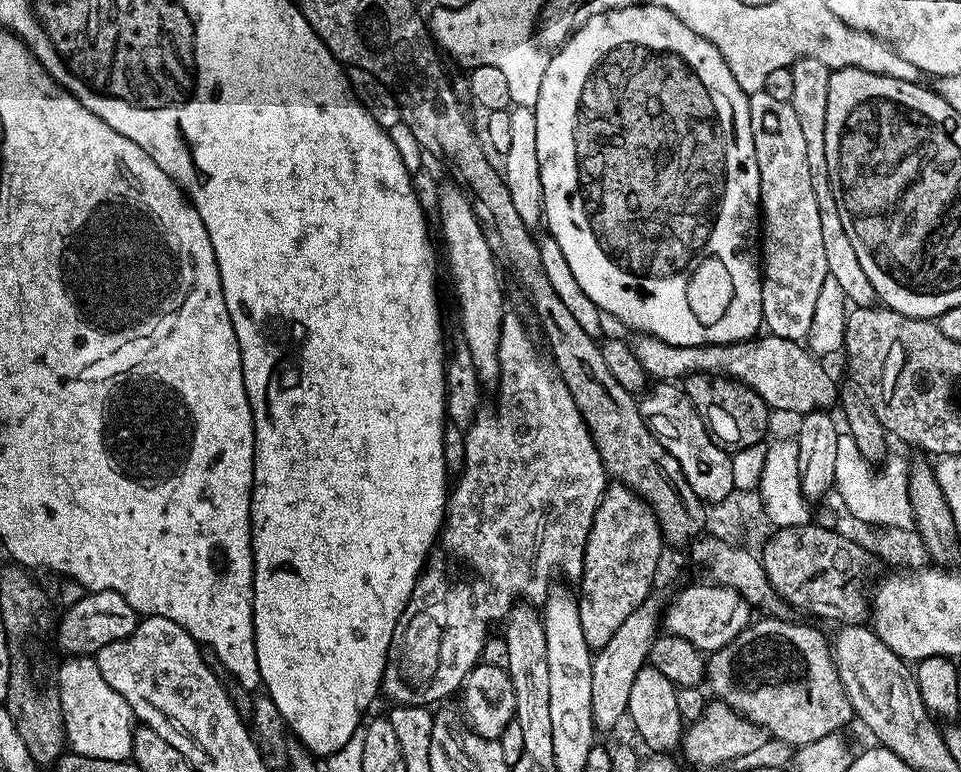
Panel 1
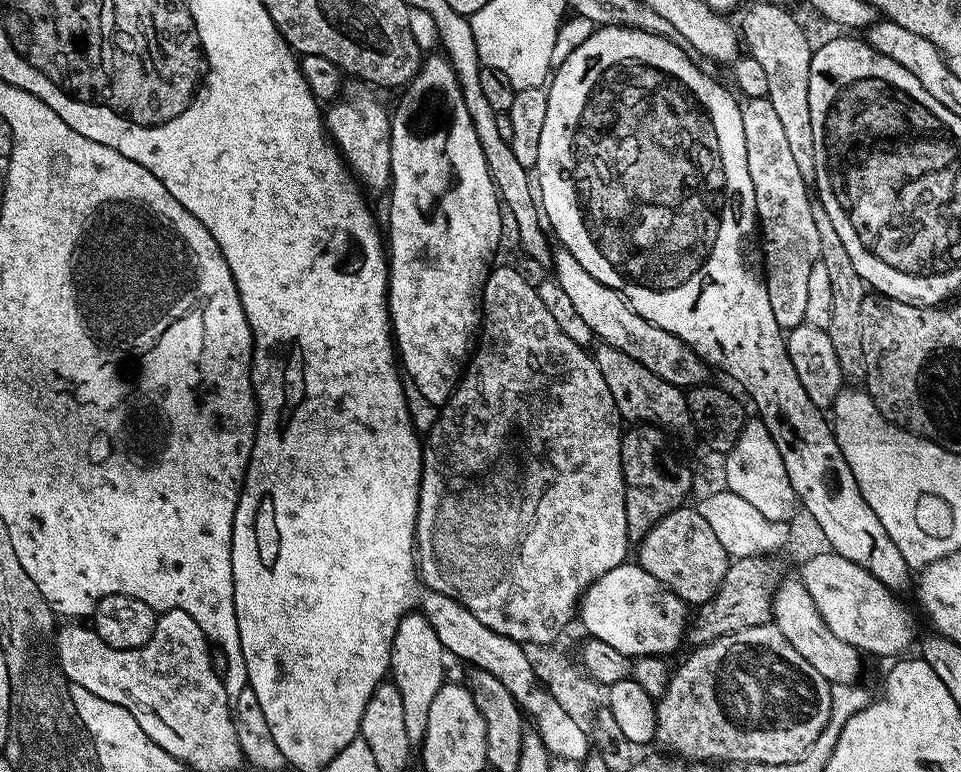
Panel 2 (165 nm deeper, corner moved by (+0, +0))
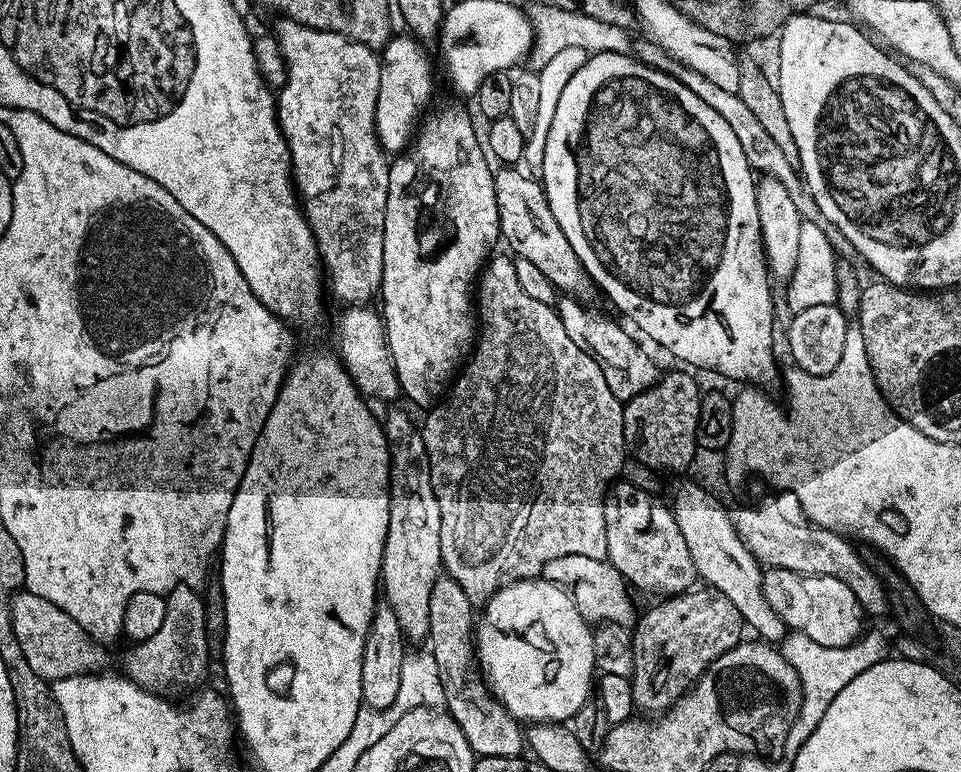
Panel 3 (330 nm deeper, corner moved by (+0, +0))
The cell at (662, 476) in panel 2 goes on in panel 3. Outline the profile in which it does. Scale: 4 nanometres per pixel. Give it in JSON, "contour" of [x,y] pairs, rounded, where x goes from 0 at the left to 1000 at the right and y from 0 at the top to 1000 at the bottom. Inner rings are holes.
{"contour":[[[716,479],[699,482],[696,487],[688,486],[682,497],[675,500],[649,523],[649,574],[658,580],[665,597],[680,609],[692,606],[695,611],[708,611],[711,606],[719,608],[725,584],[724,558],[726,557],[726,531],[730,503],[724,499],[724,492]]]}

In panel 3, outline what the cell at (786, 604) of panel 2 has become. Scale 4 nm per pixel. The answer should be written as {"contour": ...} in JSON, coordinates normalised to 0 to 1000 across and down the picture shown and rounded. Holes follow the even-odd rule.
{"contour":[[[712,627],[703,637],[703,644],[697,648],[697,657],[701,671],[706,676],[706,687],[710,687],[710,697],[714,697],[714,707],[718,712],[718,723],[722,723],[722,738],[725,747],[736,760],[746,762],[772,795],[775,807],[792,823],[797,832],[815,830],[818,823],[816,802],[805,790],[795,773],[792,756],[795,753],[795,741],[780,718],[776,702],[768,692],[762,679],[759,659],[749,654],[745,642],[740,642],[728,627]]]}

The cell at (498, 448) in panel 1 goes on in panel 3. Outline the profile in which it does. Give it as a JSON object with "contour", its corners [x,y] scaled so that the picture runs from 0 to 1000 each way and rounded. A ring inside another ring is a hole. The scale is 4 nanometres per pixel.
{"contour":[[[513,330],[505,341],[497,359],[497,439],[489,465],[476,486],[461,521],[455,522],[439,544],[439,558],[443,573],[443,588],[447,593],[447,624],[452,624],[452,640],[456,645],[456,662],[460,665],[458,693],[458,729],[461,740],[492,780],[503,780],[513,772],[519,762],[534,756],[536,751],[557,751],[563,745],[570,725],[585,723],[589,718],[606,718],[606,723],[632,727],[631,666],[629,644],[631,633],[644,618],[651,592],[649,574],[649,523],[631,500],[622,469],[613,456],[597,448],[589,422],[585,422],[583,405],[573,394],[565,394],[552,386],[539,365],[532,330]]]}

